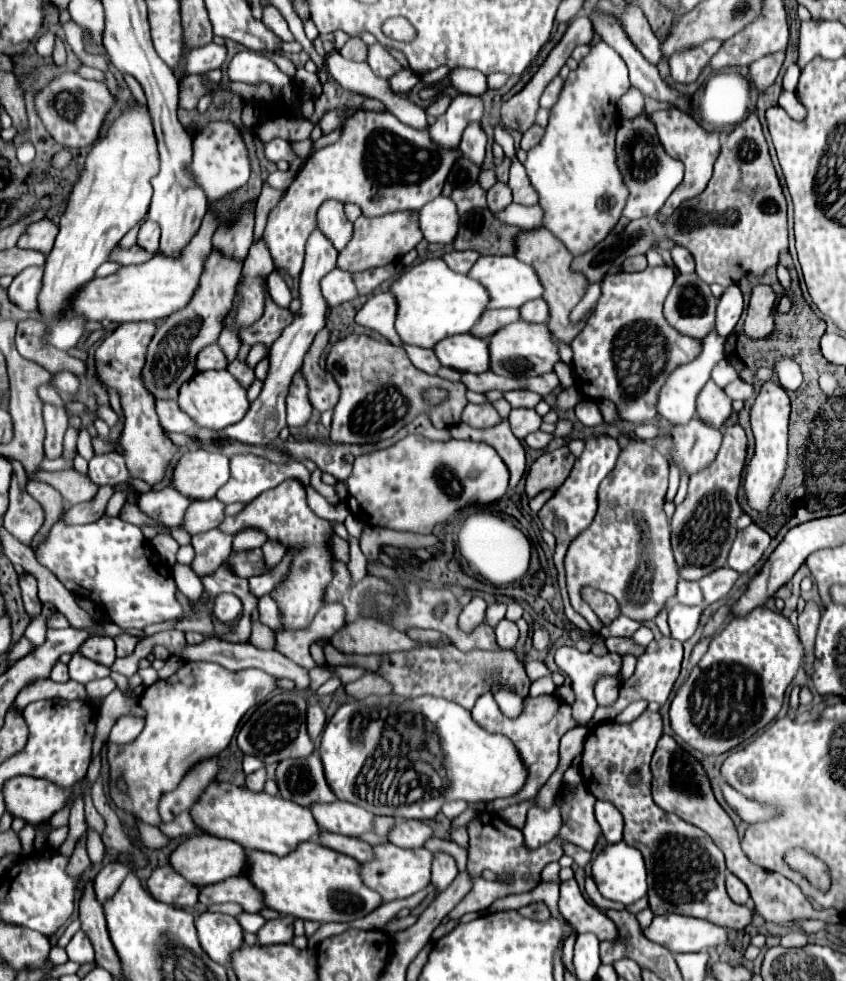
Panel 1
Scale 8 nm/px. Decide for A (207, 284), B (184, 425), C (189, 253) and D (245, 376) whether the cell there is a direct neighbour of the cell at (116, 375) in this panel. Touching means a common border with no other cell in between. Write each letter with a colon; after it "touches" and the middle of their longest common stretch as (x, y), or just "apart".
A: touches (144, 363)
B: touches (158, 418)
C: touches (138, 321)
D: apart

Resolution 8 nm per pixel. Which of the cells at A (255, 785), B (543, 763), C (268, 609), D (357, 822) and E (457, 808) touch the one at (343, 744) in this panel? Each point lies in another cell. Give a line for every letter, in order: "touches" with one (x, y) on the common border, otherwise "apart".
A: apart
B: touches (515, 749)
C: apart
D: touches (357, 805)
E: touches (452, 799)

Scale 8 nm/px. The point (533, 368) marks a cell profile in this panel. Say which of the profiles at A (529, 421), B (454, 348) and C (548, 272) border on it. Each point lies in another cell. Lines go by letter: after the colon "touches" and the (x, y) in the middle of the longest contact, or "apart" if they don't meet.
A: apart
B: touches (490, 354)
C: touches (551, 332)

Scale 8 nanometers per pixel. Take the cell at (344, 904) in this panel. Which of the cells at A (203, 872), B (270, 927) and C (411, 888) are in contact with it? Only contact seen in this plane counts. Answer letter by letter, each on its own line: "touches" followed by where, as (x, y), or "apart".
A: touches (247, 862)
B: touches (289, 915)
C: touches (369, 886)

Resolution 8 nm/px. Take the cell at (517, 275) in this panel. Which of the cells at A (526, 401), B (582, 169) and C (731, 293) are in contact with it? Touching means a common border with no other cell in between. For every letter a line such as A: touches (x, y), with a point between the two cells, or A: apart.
A: apart
B: apart
C: apart

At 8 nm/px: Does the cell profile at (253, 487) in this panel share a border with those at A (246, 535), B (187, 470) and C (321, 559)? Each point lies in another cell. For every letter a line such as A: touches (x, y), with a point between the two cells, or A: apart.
A: apart
B: touches (226, 481)
C: touches (266, 491)

